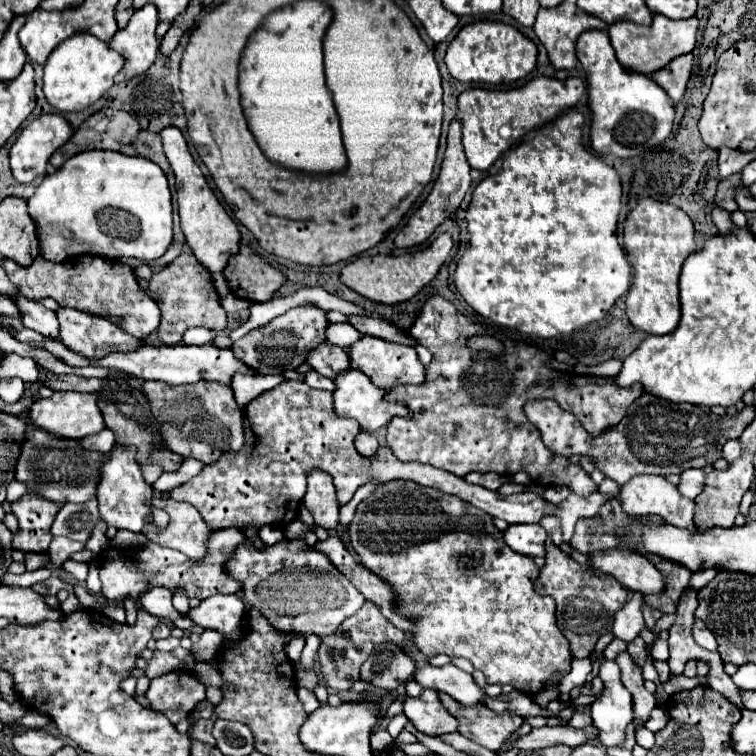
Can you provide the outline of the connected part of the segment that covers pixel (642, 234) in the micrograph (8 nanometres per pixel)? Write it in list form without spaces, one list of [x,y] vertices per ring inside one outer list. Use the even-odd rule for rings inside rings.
[[[642,199],[636,209],[628,213],[624,223],[624,247],[628,261],[636,271],[626,299],[626,315],[630,323],[648,335],[672,333],[680,323],[680,267],[684,259],[696,251],[694,225],[690,217],[670,203]]]

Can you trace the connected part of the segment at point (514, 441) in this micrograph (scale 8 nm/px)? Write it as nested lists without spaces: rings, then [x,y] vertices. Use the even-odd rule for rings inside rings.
[[[432,295],[422,305],[406,335],[430,349],[432,361],[426,367],[424,383],[396,385],[384,397],[412,409],[412,419],[402,417],[388,423],[386,445],[392,453],[404,463],[426,463],[458,477],[472,471],[494,471],[510,477],[524,469],[544,487],[568,485],[578,495],[596,491],[595,482],[581,466],[572,465],[566,457],[558,457],[544,447],[540,433],[524,419],[522,405],[528,399],[556,399],[560,407],[578,415],[584,429],[592,429],[592,435],[596,435],[620,423],[634,399],[642,395],[640,387],[616,389],[610,377],[592,379],[592,375],[578,375],[576,379],[552,369],[548,353],[530,345],[524,349],[516,341],[502,341],[504,351],[496,357],[488,351],[474,351],[466,341],[476,333],[480,333],[476,325],[444,297]],[[520,351],[528,353],[520,355]]]

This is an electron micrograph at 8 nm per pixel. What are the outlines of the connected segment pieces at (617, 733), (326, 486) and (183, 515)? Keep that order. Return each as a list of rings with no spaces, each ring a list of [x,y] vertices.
[[[602,661],[598,675],[606,691],[592,703],[590,715],[598,729],[598,739],[604,747],[620,747],[626,737],[626,727],[632,721],[632,697],[620,681],[620,669],[612,661]]]
[[[322,469],[308,471],[308,491],[304,495],[304,505],[312,513],[314,523],[324,529],[334,529],[338,525],[340,503],[332,485],[332,477]]]
[[[154,499],[152,505],[164,509],[170,515],[170,521],[166,527],[148,527],[146,537],[192,559],[202,559],[208,555],[208,539],[212,535],[212,529],[196,511],[196,507],[174,499]]]

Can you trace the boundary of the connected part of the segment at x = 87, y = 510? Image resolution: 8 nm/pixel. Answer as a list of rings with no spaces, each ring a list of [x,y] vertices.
[[[96,499],[88,503],[66,503],[54,519],[52,535],[68,537],[72,541],[88,541],[94,525],[100,521]]]

